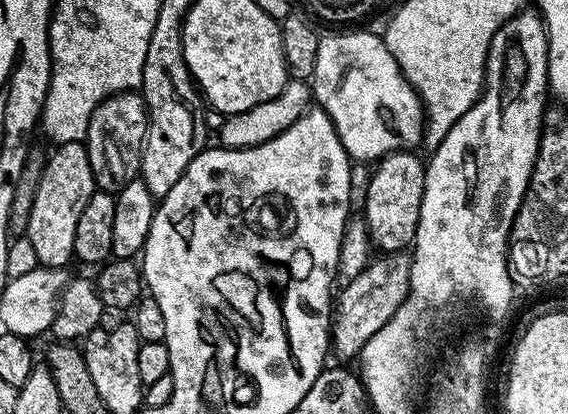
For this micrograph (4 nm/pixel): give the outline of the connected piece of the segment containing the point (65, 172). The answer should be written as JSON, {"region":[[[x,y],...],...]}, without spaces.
{"region":[[[68,141],[62,145],[57,145],[54,150],[54,153],[48,154],[41,182],[35,191],[35,203],[31,203],[31,219],[25,236],[29,237],[35,246],[38,266],[45,266],[48,269],[65,269],[68,266],[68,261],[74,260],[75,227],[79,223],[79,214],[83,212],[83,207],[87,207],[87,199],[91,199],[95,186],[91,171],[91,159],[82,142]]]}

